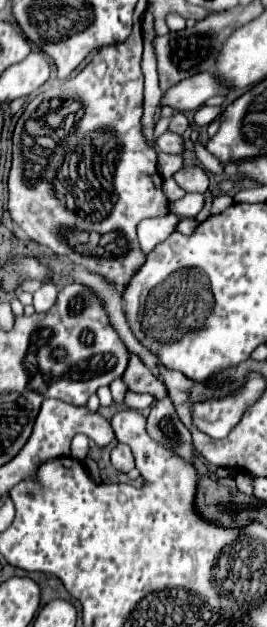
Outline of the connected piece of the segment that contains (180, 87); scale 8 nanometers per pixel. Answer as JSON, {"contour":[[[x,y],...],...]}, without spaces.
{"contour":[[[201,72],[169,88],[161,96],[159,106],[171,106],[177,112],[189,112],[203,106],[215,94],[227,94],[227,90],[209,72]]]}

